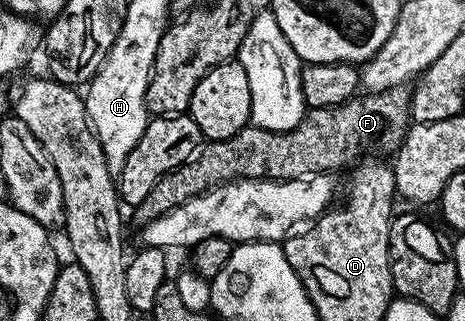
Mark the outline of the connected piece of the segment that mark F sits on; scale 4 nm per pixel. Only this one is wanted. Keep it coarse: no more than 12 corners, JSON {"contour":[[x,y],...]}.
{"contour":[[410,88],[306,110],[290,131],[206,142],[136,208],[146,224],[222,183],[392,156]]}

